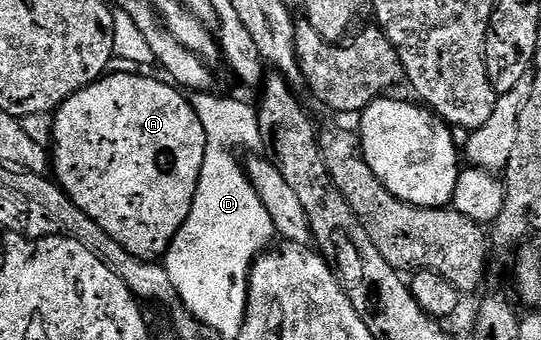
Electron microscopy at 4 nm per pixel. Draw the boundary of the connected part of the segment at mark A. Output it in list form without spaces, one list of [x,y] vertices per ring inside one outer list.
[[[107,73],[92,85],[85,87],[80,93],[68,97],[68,101],[64,101],[64,105],[53,112],[52,175],[58,186],[81,211],[88,213],[88,217],[92,217],[92,221],[96,221],[96,225],[100,225],[100,229],[104,229],[104,233],[108,233],[108,237],[112,237],[112,241],[119,243],[128,254],[147,261],[161,260],[170,250],[171,241],[178,236],[178,230],[184,225],[194,204],[206,152],[206,130],[204,125],[200,125],[200,117],[196,117],[189,98],[177,86],[166,83],[161,83],[158,79],[149,79],[146,73],[137,75]]]

